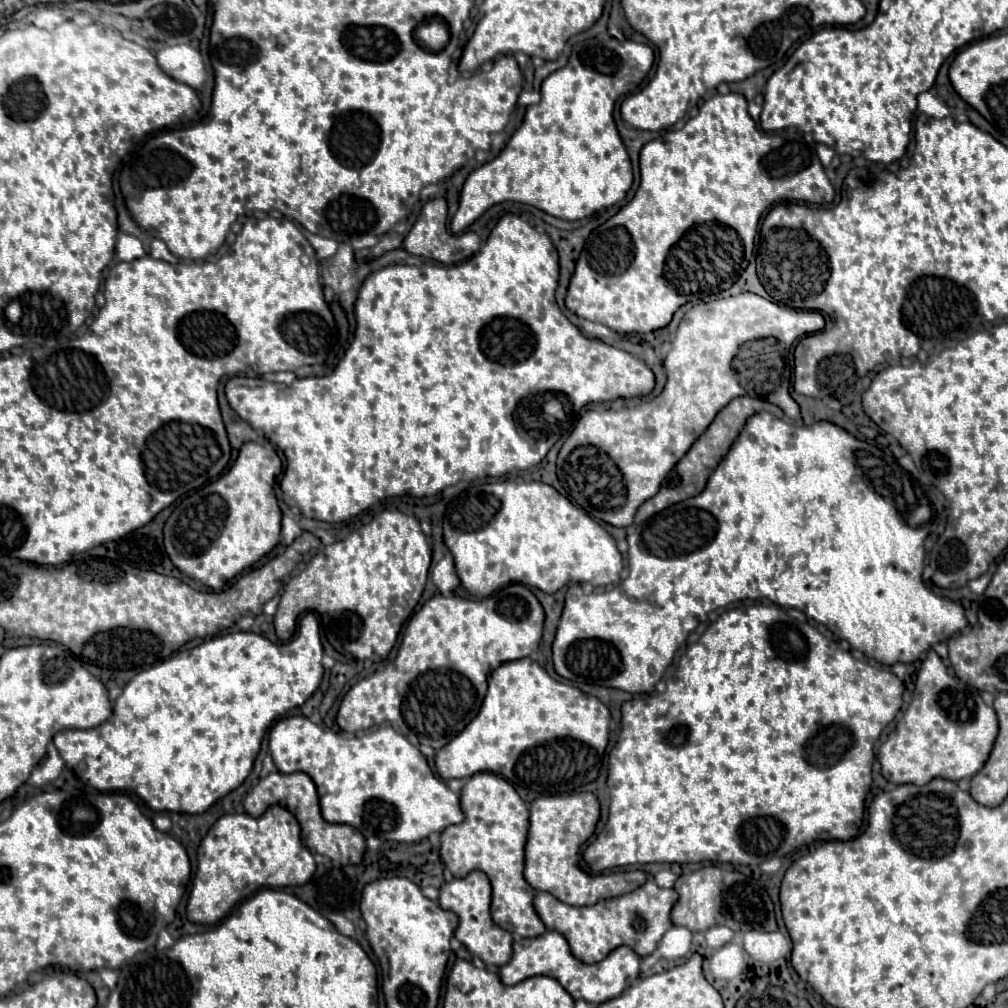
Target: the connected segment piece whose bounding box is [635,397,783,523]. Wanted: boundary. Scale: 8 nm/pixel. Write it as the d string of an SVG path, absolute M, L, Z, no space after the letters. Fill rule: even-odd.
M737 397L733 401L729 401L719 413L717 417L713 419L713 423L705 429L705 433L691 445L691 449L685 453L685 457L673 467L673 471L667 475L667 479L663 481L659 493L653 497L653 499L647 499L639 509L637 509L637 515L635 515L635 523L643 523L645 519L653 517L657 511L663 511L665 507L673 505L673 503L679 503L679 501L685 501L693 495L699 495L703 489L705 489L705 483L709 479L709 475L713 473L713 469L717 467L717 463L723 459L723 455L729 451L731 443L735 441L735 437L739 435L739 431L743 429L747 417L759 413L759 411L769 411L777 417L783 417L783 411L765 401L765 399L759 399L759 397Z

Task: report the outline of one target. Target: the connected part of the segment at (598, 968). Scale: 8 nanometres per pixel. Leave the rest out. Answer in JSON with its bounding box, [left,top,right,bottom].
[499,931,641,1003]

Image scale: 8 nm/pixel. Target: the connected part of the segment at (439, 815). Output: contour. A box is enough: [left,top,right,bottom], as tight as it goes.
[269,717,463,843]

